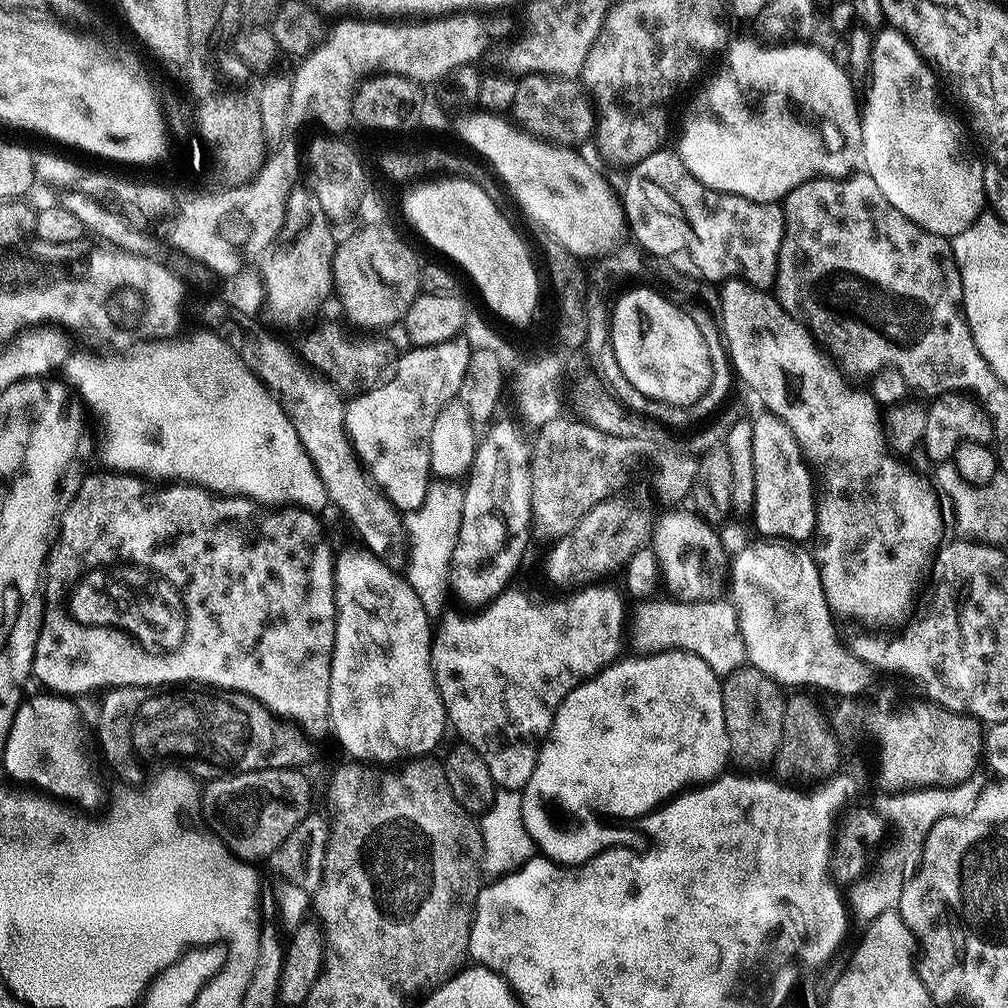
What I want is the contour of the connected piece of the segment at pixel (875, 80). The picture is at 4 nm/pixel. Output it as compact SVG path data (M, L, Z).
M895 26L873 35L868 105L863 105L861 115L862 168L874 178L878 190L886 194L886 202L890 202L894 210L902 210L906 218L934 234L951 238L966 230L985 211L984 165L973 145L964 141L959 122L940 105L936 84L938 88L936 73Z

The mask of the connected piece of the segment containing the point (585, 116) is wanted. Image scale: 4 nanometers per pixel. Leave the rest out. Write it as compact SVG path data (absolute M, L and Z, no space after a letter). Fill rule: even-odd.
M542 73L519 77L510 116L521 128L525 128L530 136L537 136L539 140L561 146L580 146L576 144L582 143L587 136L589 139L598 123L597 113L589 97L575 79Z

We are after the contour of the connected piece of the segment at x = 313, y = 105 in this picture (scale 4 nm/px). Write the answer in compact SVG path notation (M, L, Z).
M457 10L451 14L445 14L437 16L435 18L340 18L336 25L332 29L327 29L326 35L320 40L316 48L311 53L303 57L299 61L300 64L296 68L296 72L291 73L292 89L290 90L290 110L288 111L288 128L294 130L294 128L300 128L303 124L321 124L328 132L344 132L348 128L348 124L353 123L352 119L352 95L356 93L356 88L368 79L370 76L375 76L381 72L386 74L394 74L395 76L405 76L410 78L414 82L418 82L421 86L429 86L437 80L437 82L443 81L449 76L455 68L462 66L463 64L471 64L479 61L479 56L483 54L488 48L488 24L483 20L483 15L477 14L472 10Z

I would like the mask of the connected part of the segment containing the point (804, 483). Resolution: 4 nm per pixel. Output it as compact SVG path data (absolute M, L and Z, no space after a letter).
M763 414L752 420L754 430L754 502L750 509L750 517L756 523L759 534L773 541L808 542L817 531L818 488L812 485L812 472L800 444L790 426L777 416Z

